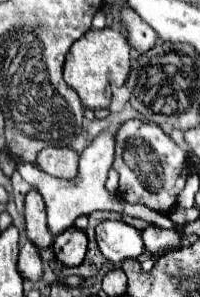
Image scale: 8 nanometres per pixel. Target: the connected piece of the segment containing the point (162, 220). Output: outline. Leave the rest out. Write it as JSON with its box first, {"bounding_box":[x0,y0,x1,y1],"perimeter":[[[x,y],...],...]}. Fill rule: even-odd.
{"bounding_box":[131,205,183,231],"perimeter":[[[135,205],[137,213],[131,213],[133,217],[139,217],[139,219],[145,219],[147,223],[151,225],[157,225],[157,227],[165,227],[165,229],[175,229],[175,231],[183,231],[181,225],[175,225],[167,215],[159,215],[159,213],[153,213],[151,209],[145,209],[145,207],[139,207]]]}

